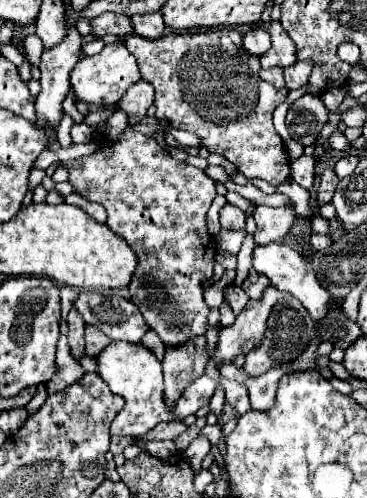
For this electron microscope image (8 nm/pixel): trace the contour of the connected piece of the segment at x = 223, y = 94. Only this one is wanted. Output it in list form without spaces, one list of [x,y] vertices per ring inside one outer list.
[[[210,29],[194,35],[168,33],[156,41],[140,35],[128,35],[124,37],[124,45],[136,57],[142,79],[156,89],[156,119],[166,119],[178,129],[196,133],[202,147],[206,147],[210,153],[226,157],[246,179],[264,179],[276,187],[290,177],[290,161],[284,141],[278,137],[272,125],[272,111],[284,103],[288,89],[284,87],[284,91],[278,91],[260,79],[260,61],[244,51],[242,33],[236,29]]]

